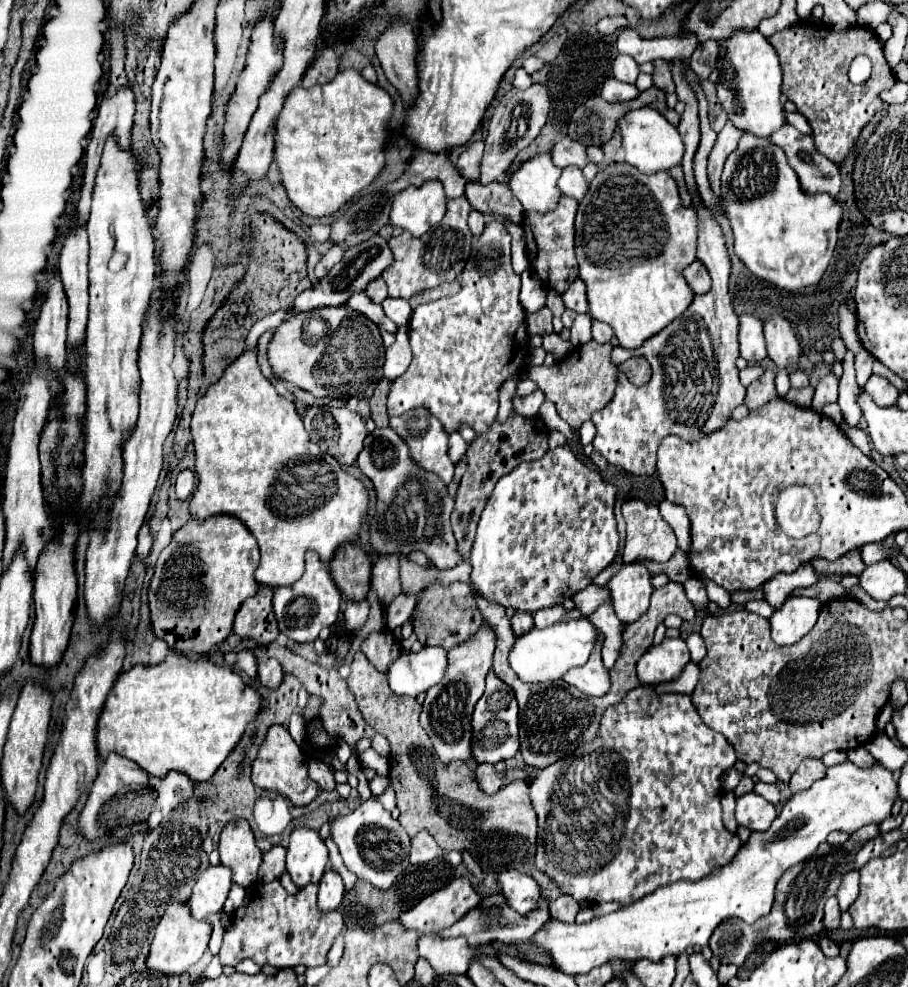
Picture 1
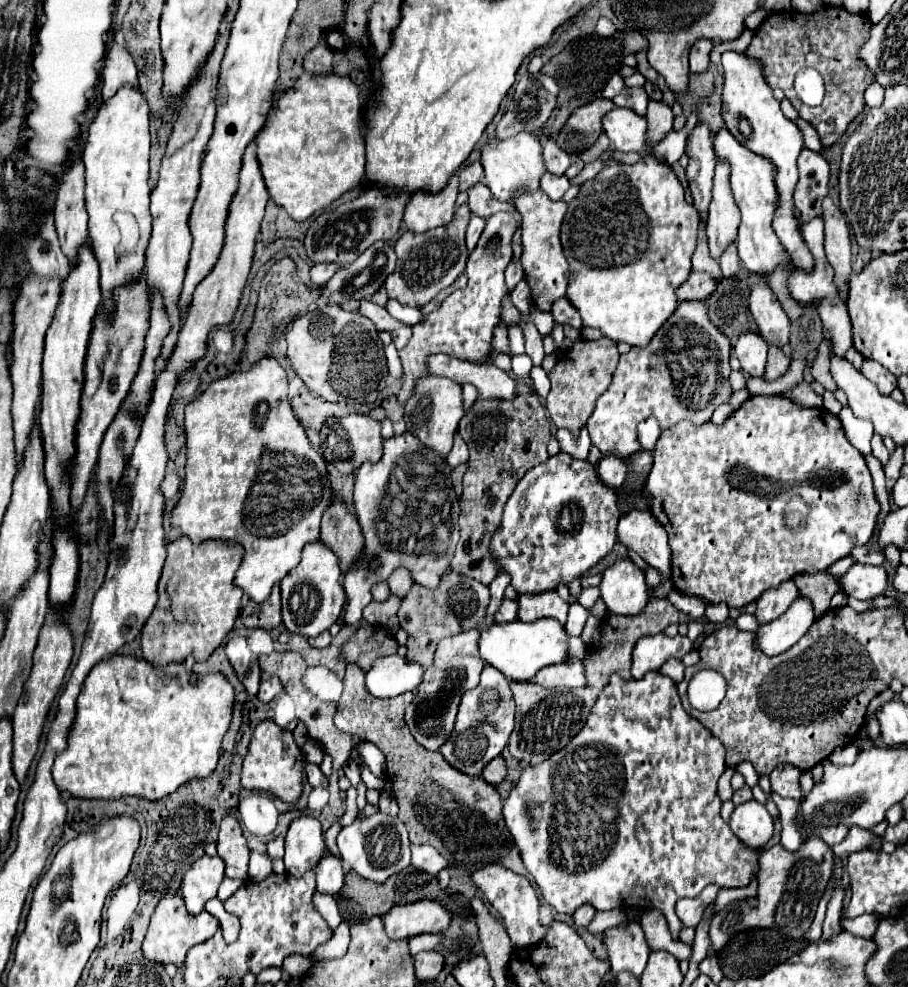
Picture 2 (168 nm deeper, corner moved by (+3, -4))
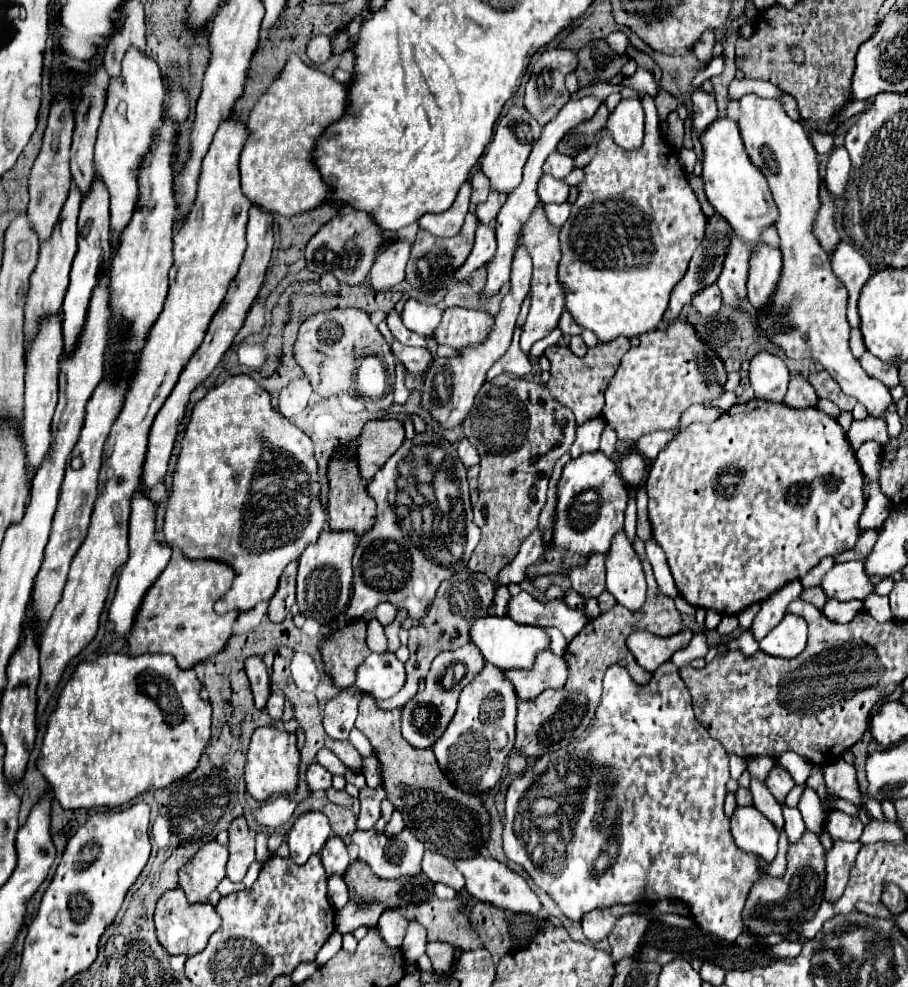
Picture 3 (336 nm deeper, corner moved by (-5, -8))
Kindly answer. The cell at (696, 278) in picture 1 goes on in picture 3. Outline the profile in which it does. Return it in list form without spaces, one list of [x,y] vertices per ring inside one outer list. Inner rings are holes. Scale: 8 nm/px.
[[[710,285],[708,289],[702,289],[700,293],[696,293],[696,297],[692,297],[692,305],[702,315],[716,315],[718,309],[722,307],[720,289],[716,289],[716,285]]]

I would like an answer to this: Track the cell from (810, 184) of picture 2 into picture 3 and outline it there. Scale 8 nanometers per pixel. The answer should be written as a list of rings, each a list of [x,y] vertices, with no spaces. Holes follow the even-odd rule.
[[[822,181],[820,183],[820,209],[816,213],[816,221],[812,225],[812,231],[814,231],[814,237],[818,237],[822,249],[828,253],[832,253],[832,249],[840,241],[840,235],[836,231],[836,219],[834,219],[836,211],[838,211],[836,201],[832,199],[830,191],[826,189],[826,185]]]

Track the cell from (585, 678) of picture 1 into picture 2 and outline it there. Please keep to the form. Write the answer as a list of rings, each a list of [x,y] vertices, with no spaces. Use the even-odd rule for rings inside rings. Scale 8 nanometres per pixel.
[[[568,657],[564,663],[546,665],[542,667],[536,677],[530,679],[530,683],[536,683],[540,687],[580,687],[584,685],[584,667],[582,661],[576,657]]]

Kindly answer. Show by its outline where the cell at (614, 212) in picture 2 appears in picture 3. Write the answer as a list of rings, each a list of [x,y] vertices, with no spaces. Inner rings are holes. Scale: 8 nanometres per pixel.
[[[644,95],[642,105],[646,113],[646,135],[642,147],[636,151],[624,151],[614,149],[610,137],[600,139],[596,157],[584,167],[586,177],[578,185],[580,195],[560,231],[562,261],[558,275],[566,289],[566,309],[578,325],[594,331],[600,341],[612,341],[618,335],[640,337],[658,329],[668,309],[668,297],[680,277],[684,277],[692,251],[704,239],[708,221],[686,181],[676,151],[664,141],[654,99]]]

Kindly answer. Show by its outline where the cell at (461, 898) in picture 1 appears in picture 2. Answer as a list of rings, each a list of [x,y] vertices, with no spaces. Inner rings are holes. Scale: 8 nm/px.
[[[416,901],[392,907],[384,917],[384,929],[392,939],[408,939],[418,933],[438,933],[450,925],[450,913],[438,901]]]

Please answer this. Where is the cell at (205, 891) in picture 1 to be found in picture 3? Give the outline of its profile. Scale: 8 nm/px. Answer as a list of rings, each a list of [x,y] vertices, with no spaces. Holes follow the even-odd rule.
[[[216,841],[206,843],[196,857],[192,857],[180,869],[180,887],[184,889],[190,903],[208,901],[210,893],[226,877],[228,847],[218,845]]]

